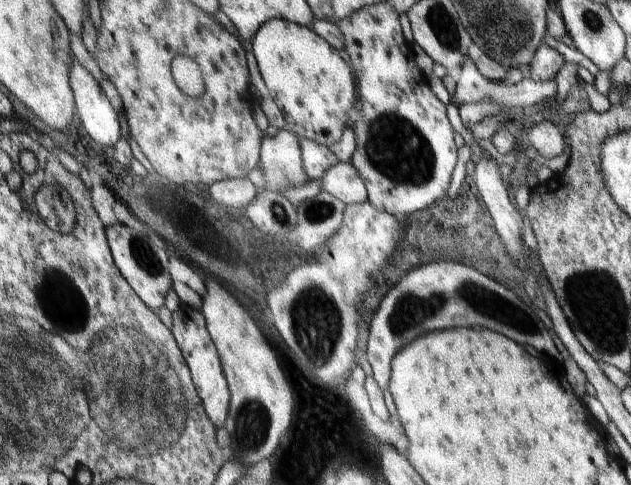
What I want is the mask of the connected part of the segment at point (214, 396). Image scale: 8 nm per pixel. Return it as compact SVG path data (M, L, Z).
M173 282L172 286L173 288L166 294L164 306L156 310L156 315L174 335L210 422L216 429L222 428L225 426L231 396L217 350L208 334L205 318L202 316L202 297L181 282Z

